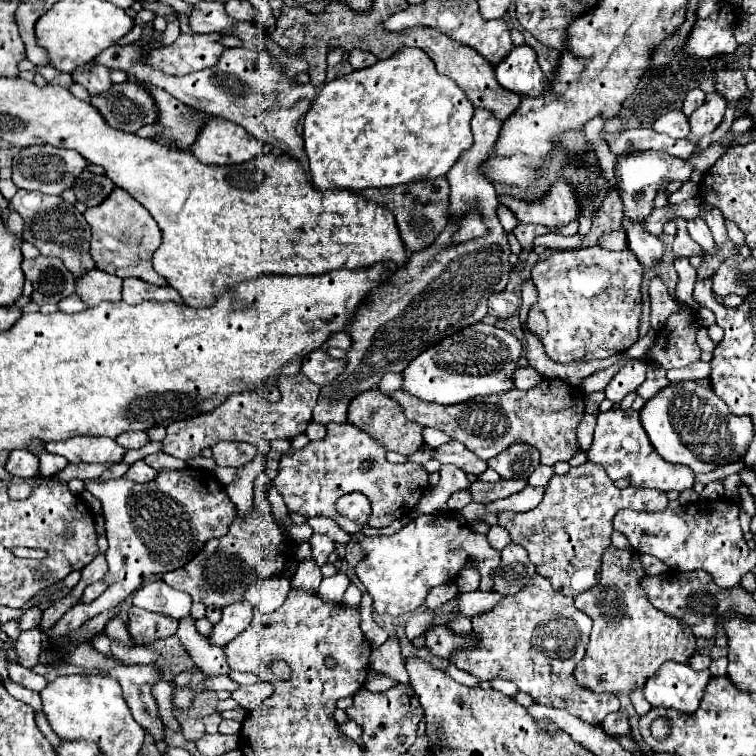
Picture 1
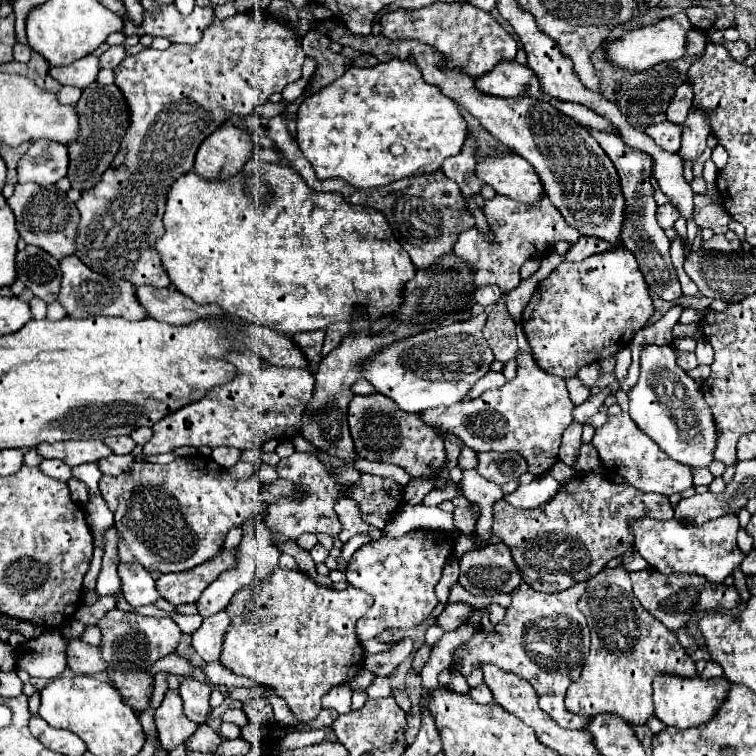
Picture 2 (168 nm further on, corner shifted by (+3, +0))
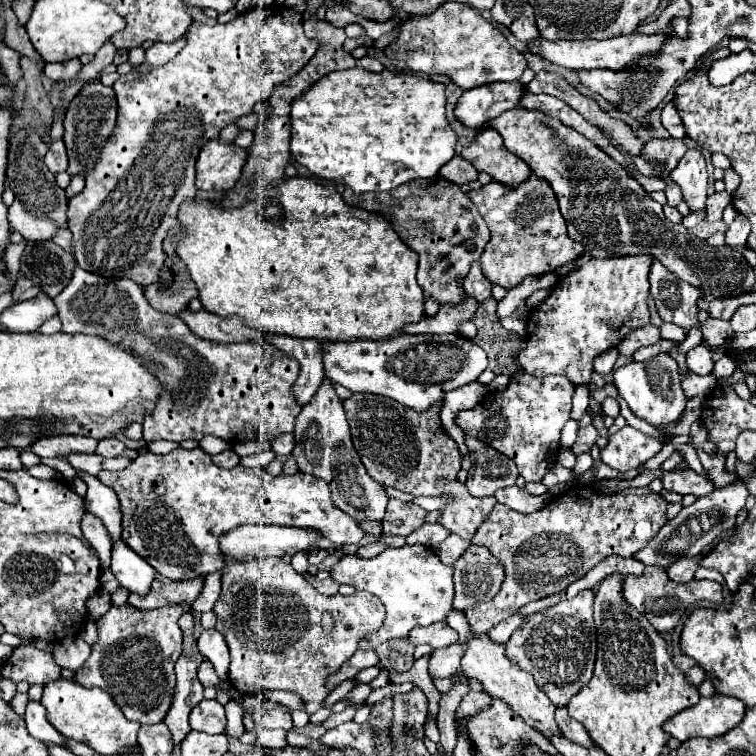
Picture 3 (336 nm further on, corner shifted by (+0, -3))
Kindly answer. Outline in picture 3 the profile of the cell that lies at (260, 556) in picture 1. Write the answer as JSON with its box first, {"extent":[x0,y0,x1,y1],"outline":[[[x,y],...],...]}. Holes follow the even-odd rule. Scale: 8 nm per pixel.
{"extent":[129,575,205,609],"outline":[[[205,575],[185,579],[185,581],[159,581],[155,579],[151,585],[151,591],[145,597],[133,597],[129,595],[129,603],[137,609],[159,609],[165,605],[191,605],[201,589],[203,589]]]}

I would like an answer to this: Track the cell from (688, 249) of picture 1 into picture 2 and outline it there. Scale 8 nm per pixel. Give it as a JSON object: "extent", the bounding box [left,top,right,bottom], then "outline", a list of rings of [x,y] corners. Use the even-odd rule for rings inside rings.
{"extent":[702,230,740,252],"outline":[[[728,230],[726,234],[716,234],[712,240],[702,242],[702,246],[706,250],[720,250],[720,252],[732,252],[732,250],[740,250],[740,240],[738,236]]]}

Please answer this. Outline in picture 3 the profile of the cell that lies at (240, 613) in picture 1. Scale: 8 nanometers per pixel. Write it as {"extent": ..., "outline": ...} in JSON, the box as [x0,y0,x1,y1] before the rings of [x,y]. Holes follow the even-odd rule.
{"extent":[197,629,229,681],"outline":[[[205,629],[201,637],[197,639],[199,653],[213,665],[215,673],[221,681],[227,681],[229,673],[229,647],[225,643],[225,637],[217,629]]]}

